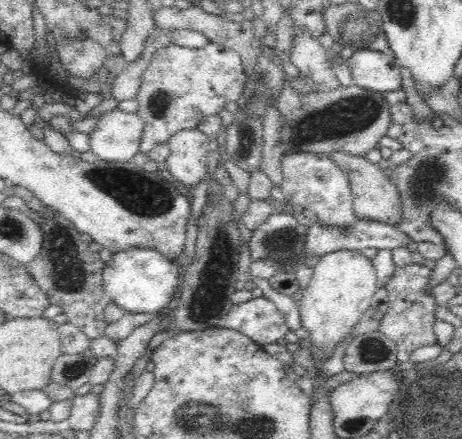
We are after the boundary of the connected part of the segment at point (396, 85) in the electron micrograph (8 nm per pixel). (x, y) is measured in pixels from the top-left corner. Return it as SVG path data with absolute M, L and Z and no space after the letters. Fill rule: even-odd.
M360 49L346 54L354 84L372 92L392 92L402 87L404 72L393 57L372 49Z

